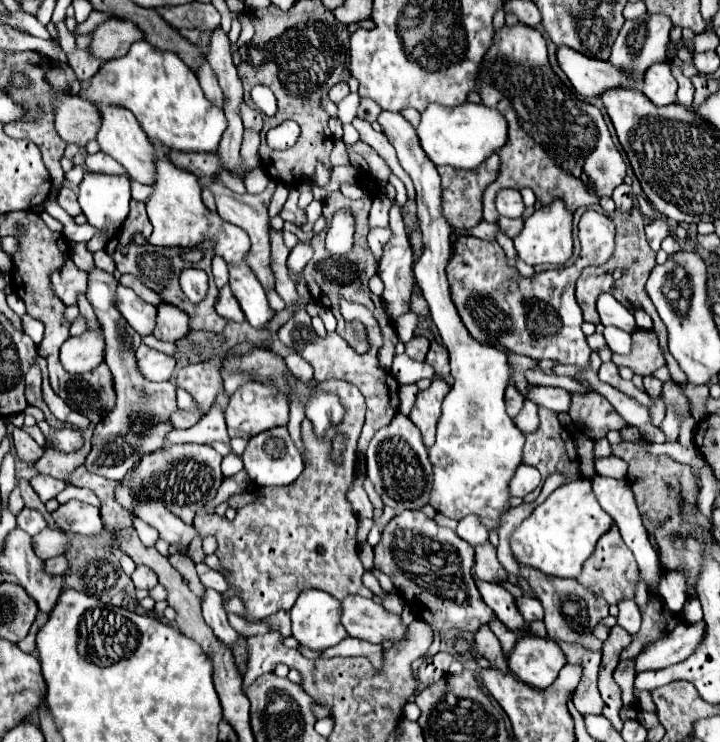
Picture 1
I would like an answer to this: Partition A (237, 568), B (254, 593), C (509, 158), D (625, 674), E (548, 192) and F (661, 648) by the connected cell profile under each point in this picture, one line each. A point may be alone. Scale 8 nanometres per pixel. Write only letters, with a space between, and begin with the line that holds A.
A B
C E
D
F

